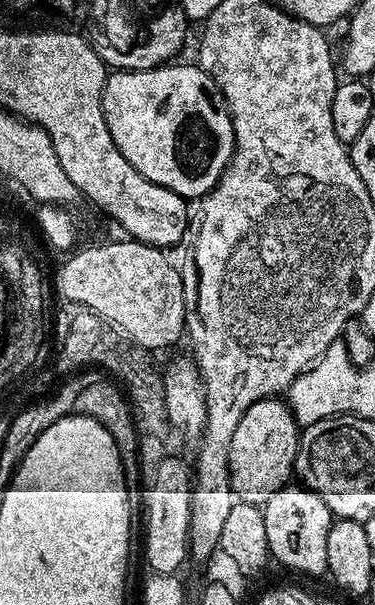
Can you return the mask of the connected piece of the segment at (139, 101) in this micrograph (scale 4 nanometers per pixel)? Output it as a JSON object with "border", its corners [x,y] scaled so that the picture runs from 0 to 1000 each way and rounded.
{"border":[[[480,104],[427,107],[395,117],[296,117],[277,136],[275,188],[317,251],[384,294],[464,314],[491,329],[533,331],[584,302],[600,274],[619,264],[629,230],[619,192],[565,126],[531,107]]]}

